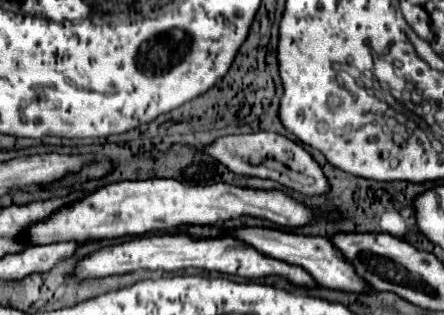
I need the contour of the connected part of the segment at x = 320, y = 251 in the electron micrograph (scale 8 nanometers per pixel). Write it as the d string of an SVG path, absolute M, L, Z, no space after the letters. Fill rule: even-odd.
M248 227L248 229L240 229L240 231L232 231L230 235L238 237L240 241L248 243L250 247L258 249L260 253L264 253L268 257L288 261L290 265L298 265L298 267L306 269L322 287L328 287L334 291L344 291L344 293L360 293L360 295L370 293L370 285L364 285L364 281L358 281L352 265L348 265L348 261L344 261L344 257L340 257L340 253L336 253L336 249L332 249L330 239L326 239L326 237L308 237L308 235L286 233L286 231L278 231L278 229L266 229L266 227Z

